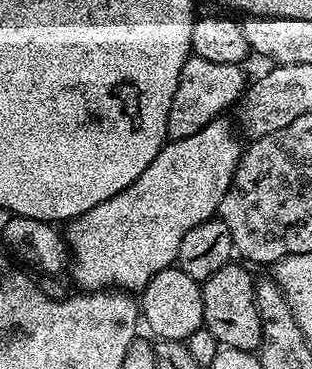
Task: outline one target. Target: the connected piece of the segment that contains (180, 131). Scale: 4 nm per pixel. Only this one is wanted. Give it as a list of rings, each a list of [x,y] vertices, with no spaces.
[[[194,55],[188,57],[181,67],[177,91],[169,107],[168,138],[180,141],[189,135],[197,135],[197,131],[201,131],[210,121],[216,120],[222,114],[219,113],[222,109],[229,108],[235,100],[238,102],[249,85],[249,77],[246,77],[243,71],[243,65],[209,63],[209,59],[201,59]]]

